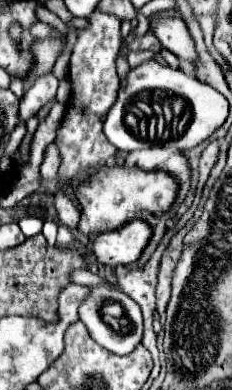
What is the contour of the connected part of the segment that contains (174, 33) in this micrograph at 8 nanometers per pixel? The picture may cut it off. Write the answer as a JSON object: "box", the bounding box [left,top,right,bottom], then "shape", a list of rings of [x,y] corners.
{"box":[150,19,198,63],"shape":[[[154,19],[150,23],[152,23],[154,35],[160,39],[164,49],[168,49],[178,59],[184,59],[188,63],[198,61],[194,41],[192,41],[190,31],[182,19]]]}

